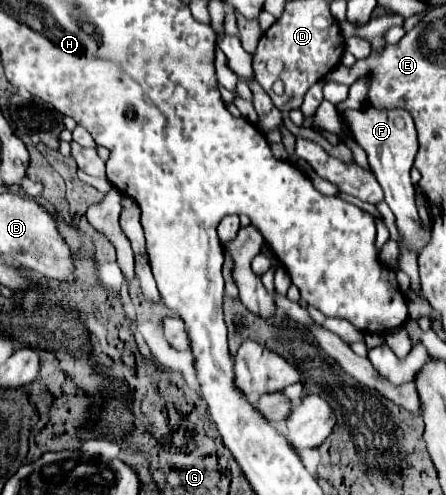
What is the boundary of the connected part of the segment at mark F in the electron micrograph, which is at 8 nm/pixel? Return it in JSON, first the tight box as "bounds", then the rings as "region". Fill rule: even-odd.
{"bounds":[344,105,430,251],"region":[[[368,105],[360,111],[344,111],[344,119],[356,139],[356,143],[366,151],[368,163],[384,189],[384,201],[390,205],[392,213],[396,215],[396,225],[404,237],[404,245],[412,247],[414,251],[424,249],[430,241],[430,231],[420,223],[416,205],[414,205],[414,185],[410,181],[410,169],[414,163],[414,155],[418,151],[418,139],[414,121],[408,111],[394,109],[394,111],[378,111],[376,107]]]}

